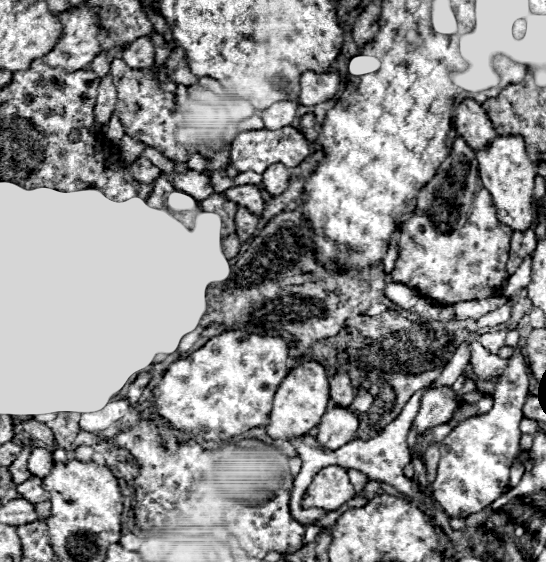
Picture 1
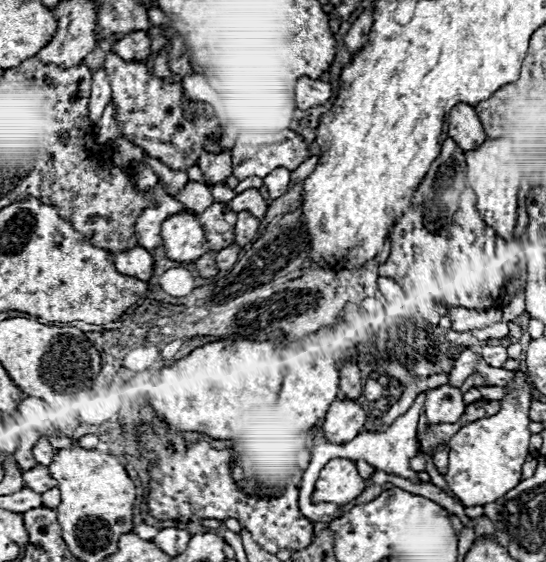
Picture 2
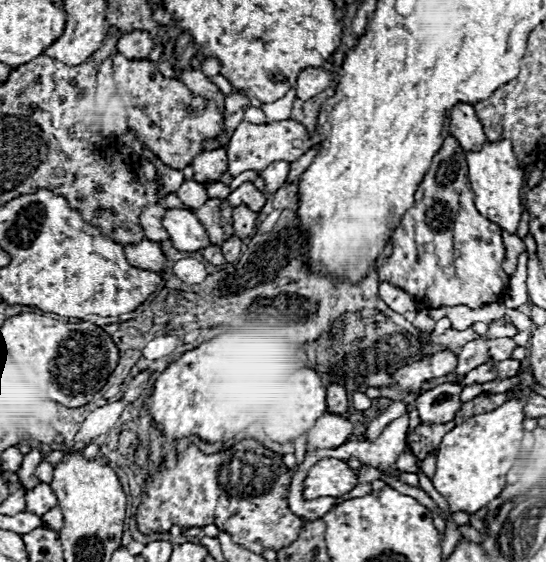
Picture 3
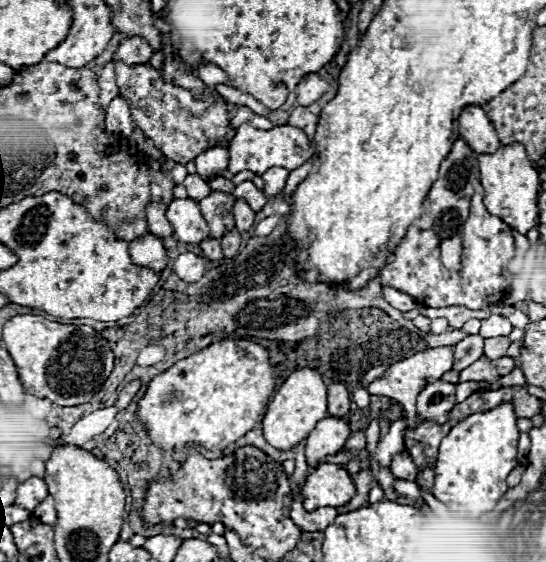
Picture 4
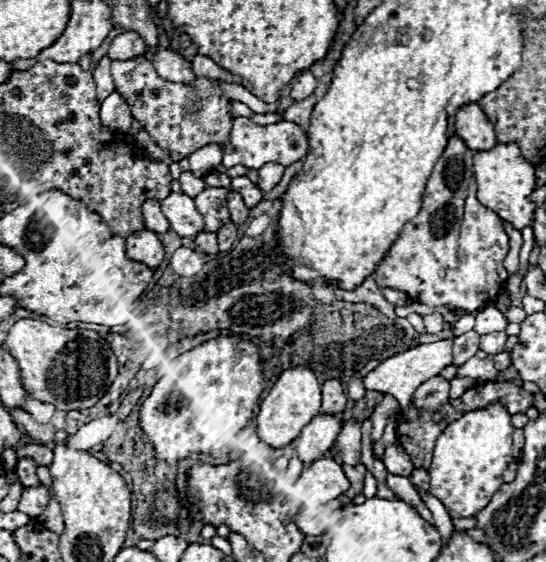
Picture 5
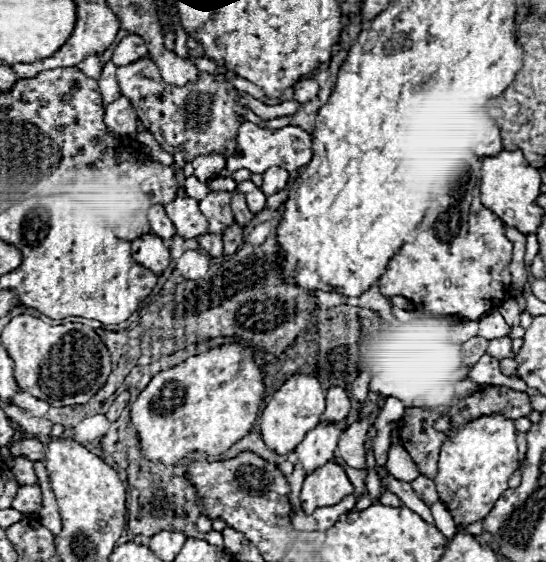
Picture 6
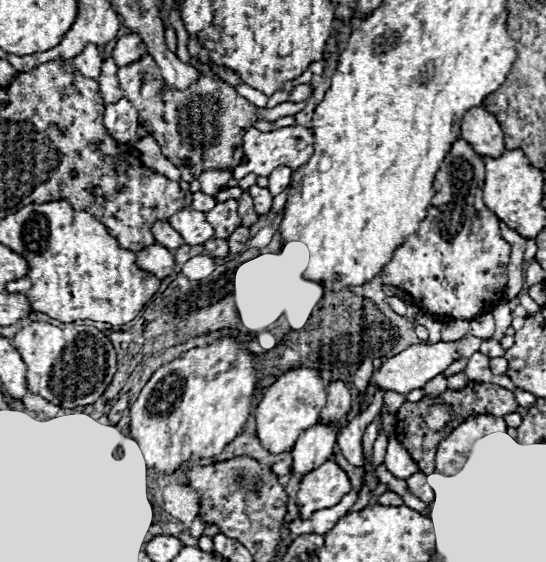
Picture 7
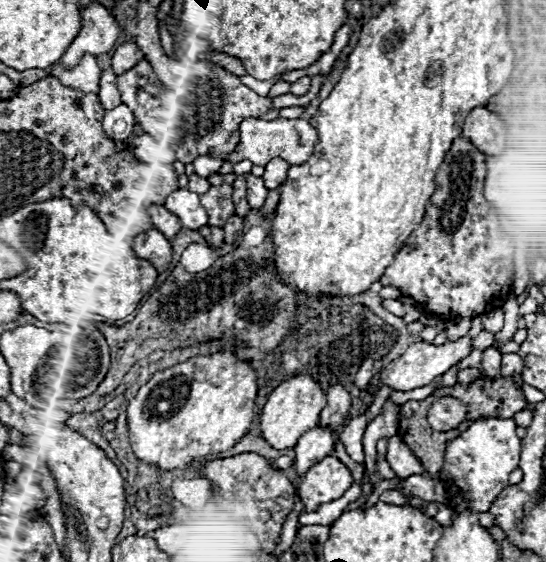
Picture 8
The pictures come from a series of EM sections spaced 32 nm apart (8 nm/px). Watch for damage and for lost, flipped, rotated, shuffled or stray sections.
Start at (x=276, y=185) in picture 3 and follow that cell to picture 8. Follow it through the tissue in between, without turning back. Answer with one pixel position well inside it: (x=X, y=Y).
(x=276, y=172)

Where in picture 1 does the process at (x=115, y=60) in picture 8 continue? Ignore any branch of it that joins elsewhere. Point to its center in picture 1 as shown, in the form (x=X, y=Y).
(x=141, y=55)

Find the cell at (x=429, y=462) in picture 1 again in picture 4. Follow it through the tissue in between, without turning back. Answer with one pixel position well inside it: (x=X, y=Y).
(x=426, y=479)

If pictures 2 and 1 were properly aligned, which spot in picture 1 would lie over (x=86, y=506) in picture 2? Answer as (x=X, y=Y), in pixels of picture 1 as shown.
(x=77, y=518)

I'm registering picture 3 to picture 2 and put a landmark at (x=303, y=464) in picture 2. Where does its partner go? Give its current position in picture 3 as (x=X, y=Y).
(x=293, y=464)

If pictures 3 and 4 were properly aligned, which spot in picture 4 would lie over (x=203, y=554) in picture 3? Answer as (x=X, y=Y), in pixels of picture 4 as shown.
(x=210, y=553)

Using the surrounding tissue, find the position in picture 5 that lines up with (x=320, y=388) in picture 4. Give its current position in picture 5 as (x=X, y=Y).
(x=315, y=383)

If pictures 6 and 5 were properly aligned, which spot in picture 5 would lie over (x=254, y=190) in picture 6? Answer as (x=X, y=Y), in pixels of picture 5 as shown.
(x=249, y=185)

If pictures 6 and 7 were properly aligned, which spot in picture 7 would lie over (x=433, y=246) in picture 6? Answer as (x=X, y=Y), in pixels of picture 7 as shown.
(x=435, y=242)

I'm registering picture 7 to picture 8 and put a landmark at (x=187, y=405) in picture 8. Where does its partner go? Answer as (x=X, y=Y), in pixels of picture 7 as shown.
(x=182, y=404)

